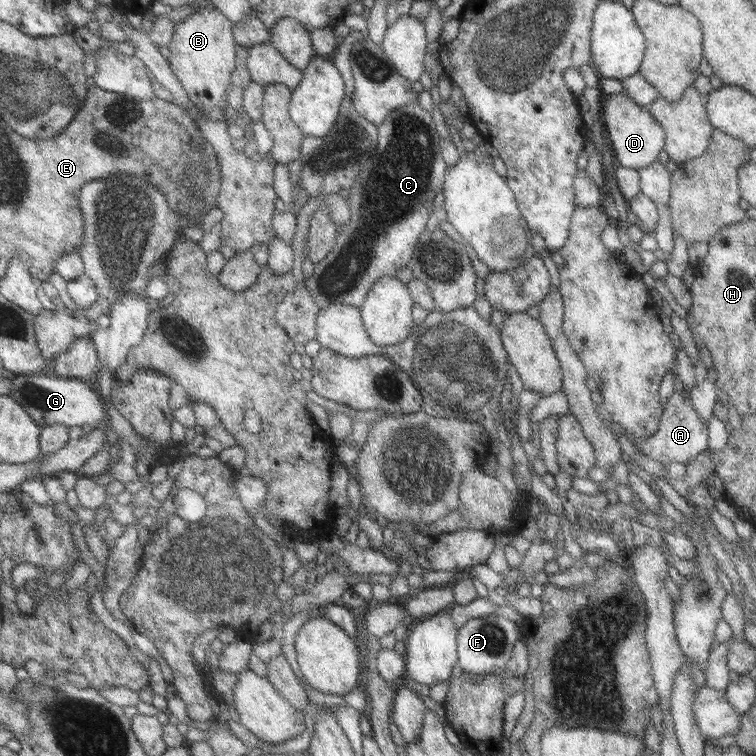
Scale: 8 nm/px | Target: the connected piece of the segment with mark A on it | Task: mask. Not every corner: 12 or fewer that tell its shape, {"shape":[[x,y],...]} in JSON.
{"shape":[[674,391],[637,446],[662,465],[707,450],[705,423]]}

